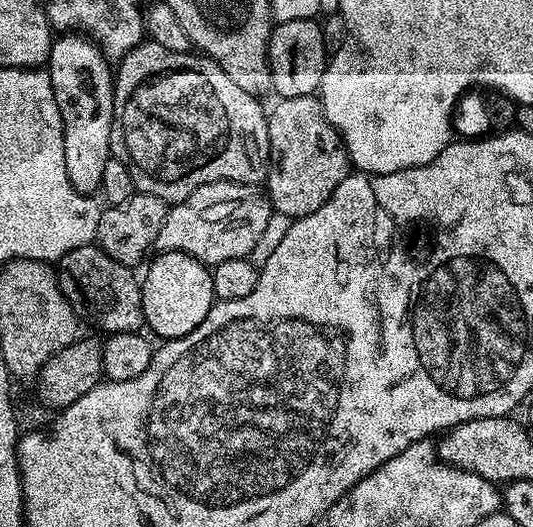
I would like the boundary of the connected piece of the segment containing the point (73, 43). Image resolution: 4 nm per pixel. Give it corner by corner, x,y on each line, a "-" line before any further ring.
60,34
53,39
46,71
64,127
66,174
81,194
92,194
102,182
102,170
112,152
114,72
97,44
83,34

